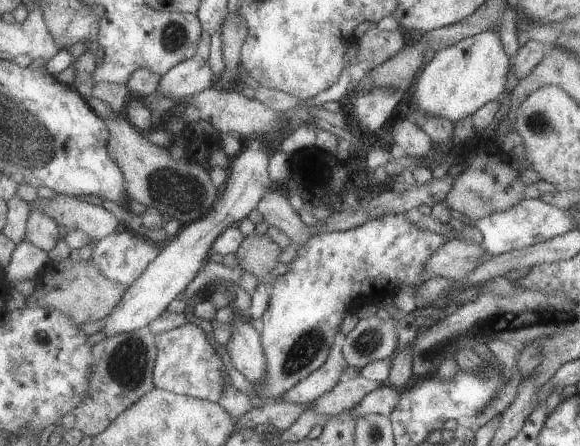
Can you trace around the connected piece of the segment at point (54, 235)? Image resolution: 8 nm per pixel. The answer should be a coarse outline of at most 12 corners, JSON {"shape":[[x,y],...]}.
{"shape":[[32,212],[28,239],[47,252],[61,242],[61,225]]}

